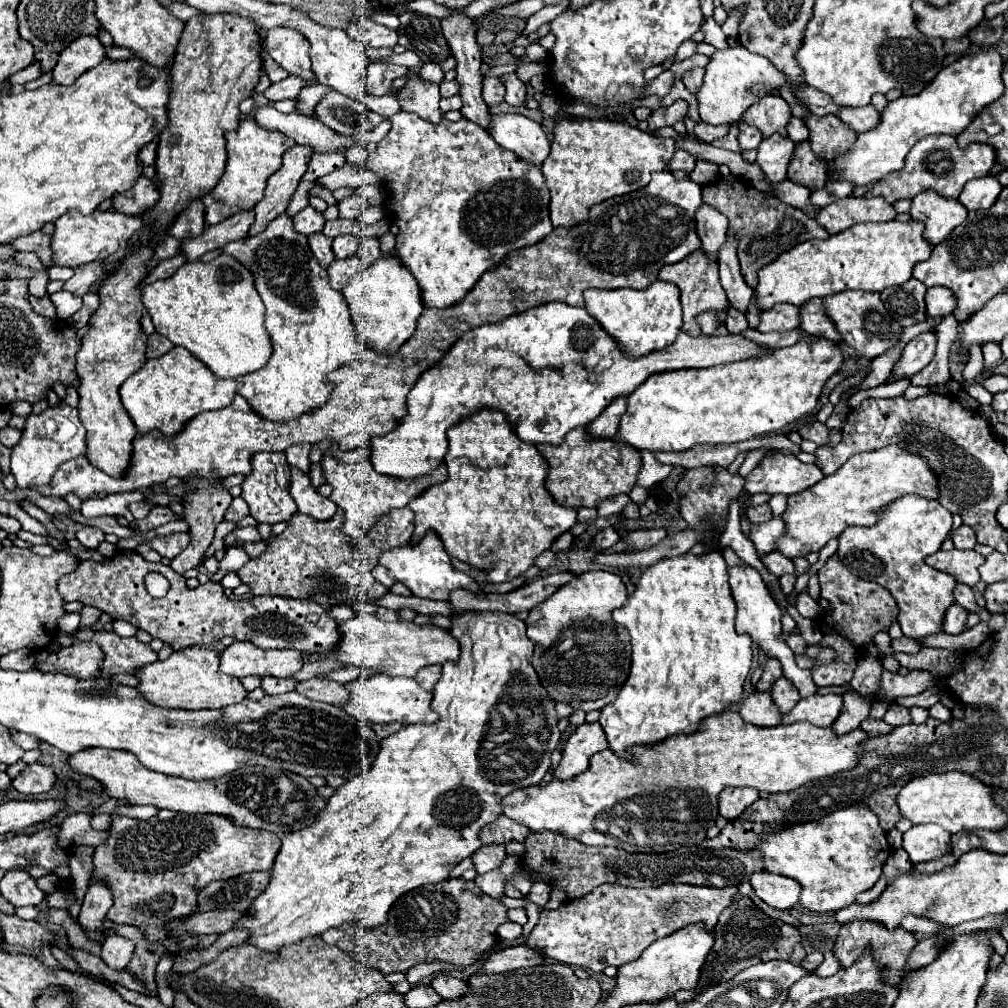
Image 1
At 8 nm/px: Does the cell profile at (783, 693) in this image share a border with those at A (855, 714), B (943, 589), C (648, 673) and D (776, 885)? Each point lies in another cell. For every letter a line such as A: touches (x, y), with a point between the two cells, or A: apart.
A: apart
B: apart
C: apart
D: apart

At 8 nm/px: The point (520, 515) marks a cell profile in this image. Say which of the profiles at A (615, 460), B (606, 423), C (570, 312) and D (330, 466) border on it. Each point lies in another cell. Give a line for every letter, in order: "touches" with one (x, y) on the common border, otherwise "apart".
A: touches (545, 485)
B: apart
C: touches (487, 410)
D: touches (432, 485)

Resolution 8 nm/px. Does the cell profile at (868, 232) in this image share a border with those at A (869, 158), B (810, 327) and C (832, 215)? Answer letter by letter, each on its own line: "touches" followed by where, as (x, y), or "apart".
A: apart
B: touches (811, 299)
C: touches (860, 222)

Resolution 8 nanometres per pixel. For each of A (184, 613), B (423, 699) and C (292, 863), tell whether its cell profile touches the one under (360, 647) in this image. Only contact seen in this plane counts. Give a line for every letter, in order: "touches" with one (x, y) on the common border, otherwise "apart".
A: touches (339, 639)
B: touches (395, 676)
C: touches (459, 646)

